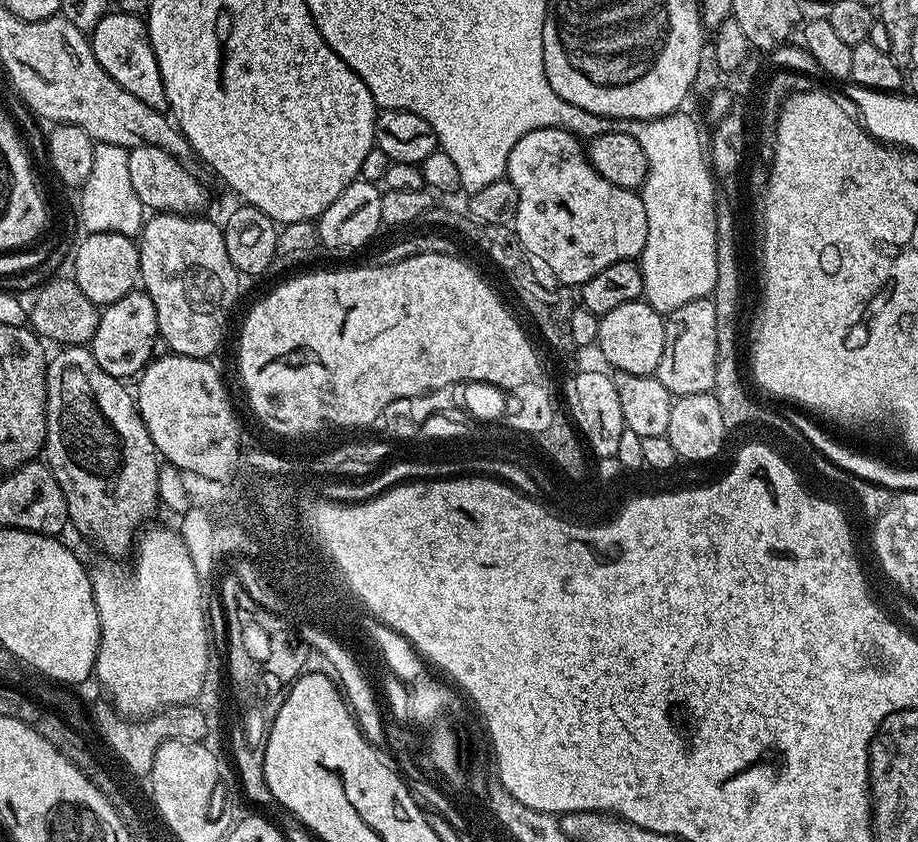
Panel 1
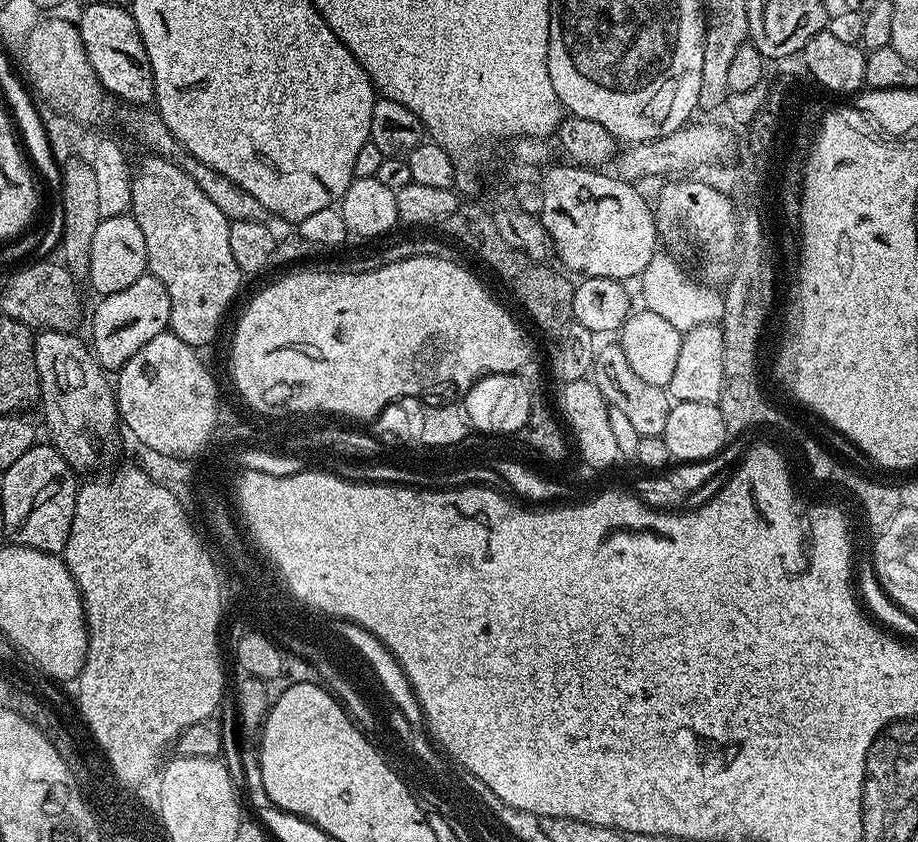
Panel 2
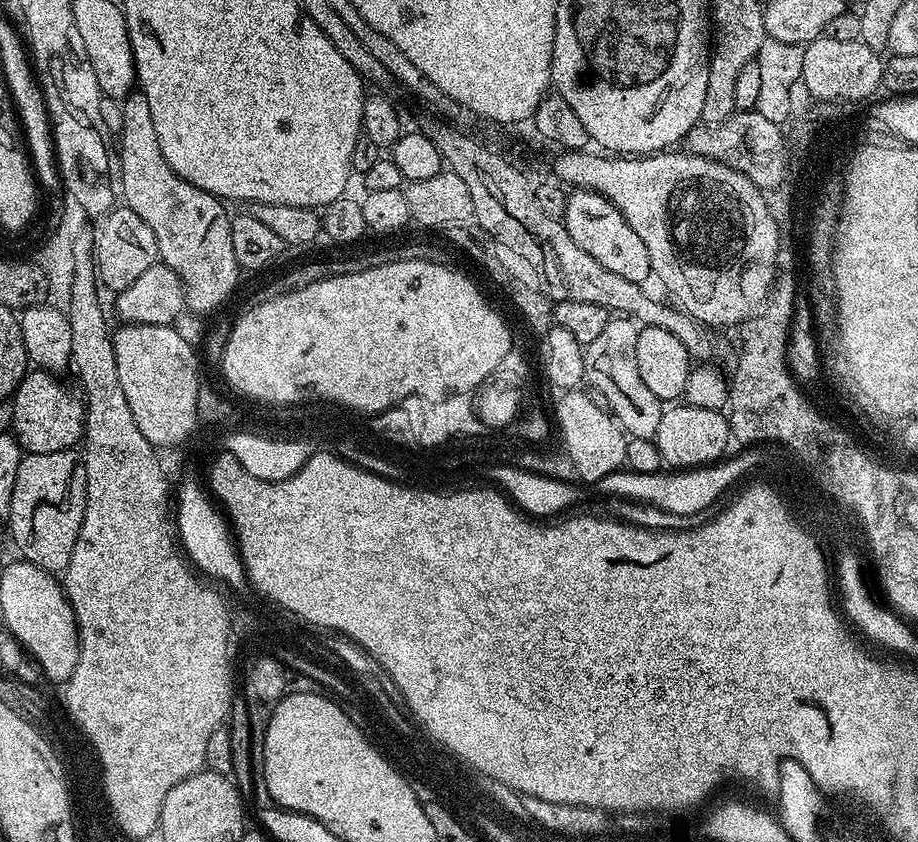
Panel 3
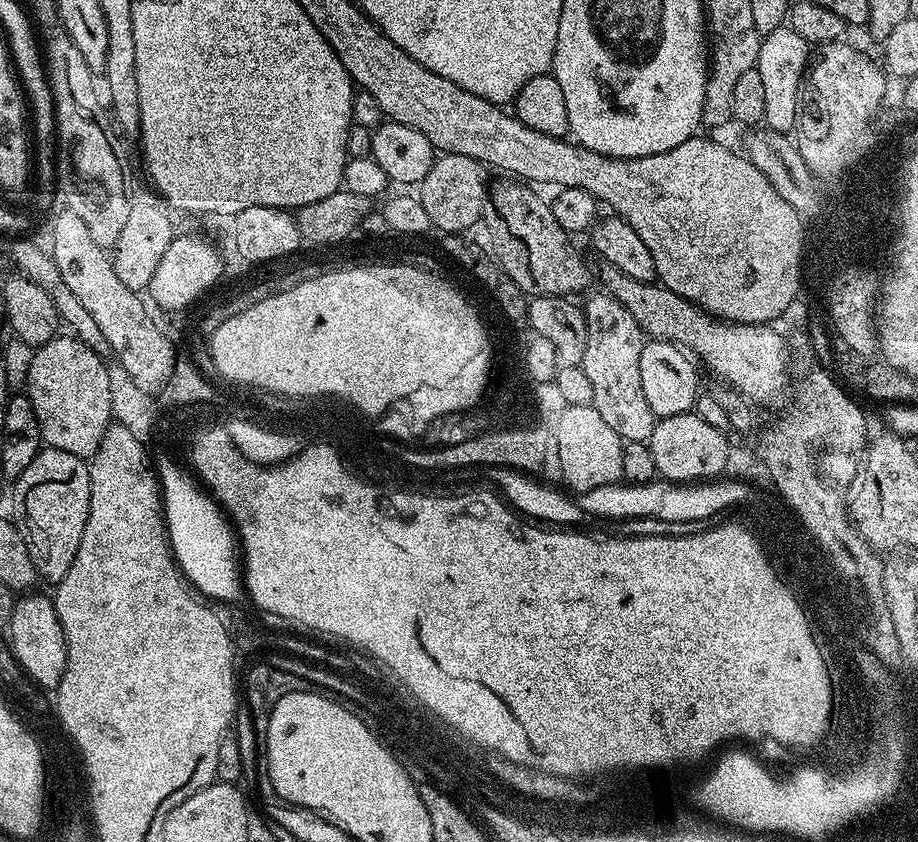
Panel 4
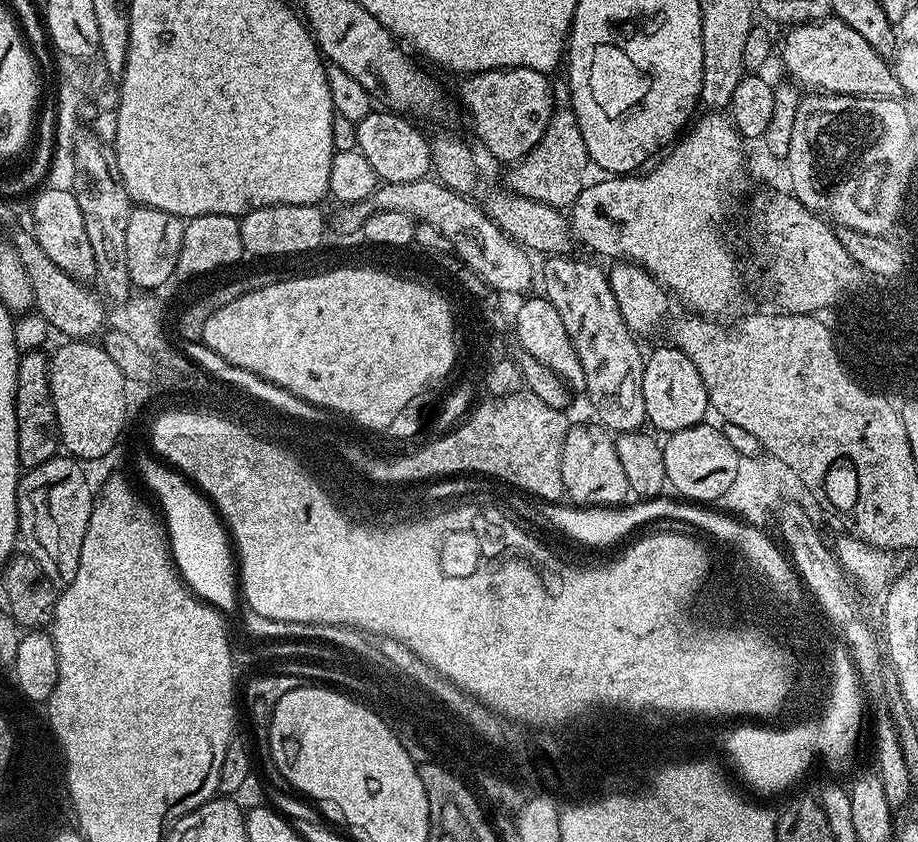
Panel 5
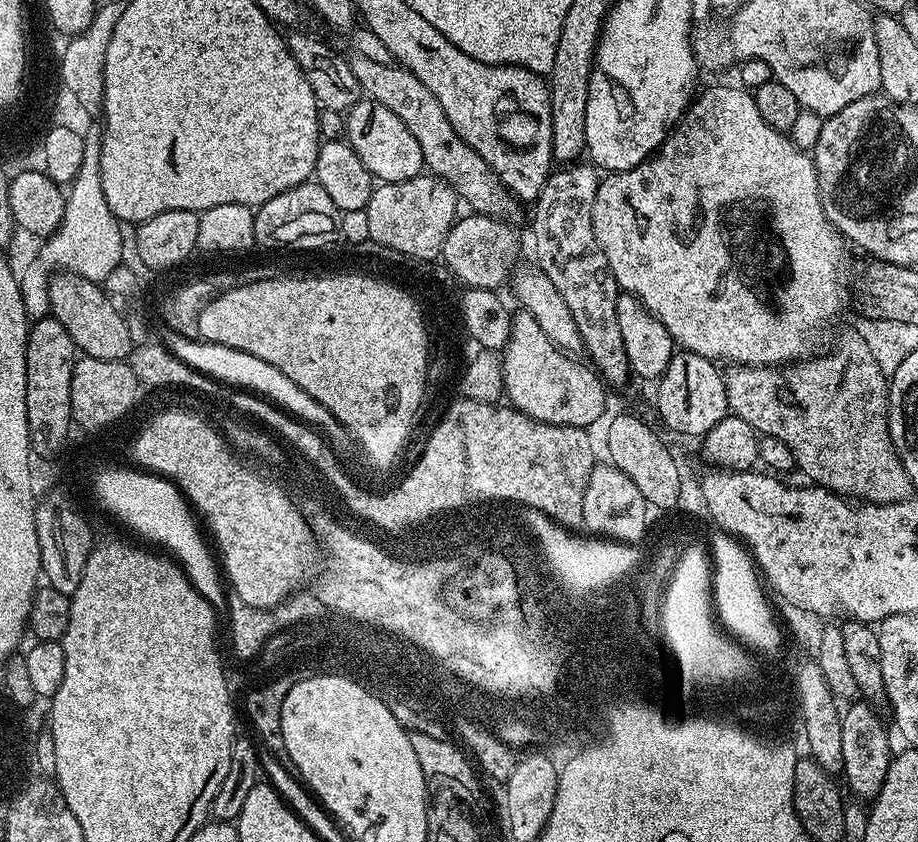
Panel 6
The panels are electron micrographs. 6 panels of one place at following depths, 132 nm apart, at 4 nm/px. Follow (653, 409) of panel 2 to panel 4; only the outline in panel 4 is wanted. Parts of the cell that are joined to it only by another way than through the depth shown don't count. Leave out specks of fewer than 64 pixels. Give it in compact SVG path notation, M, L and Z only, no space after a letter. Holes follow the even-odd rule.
M599 295L590 297L582 304L584 321L588 323L582 366L594 390L592 407L598 410L598 414L602 414L606 426L610 426L610 430L614 430L614 434L618 434L621 440L645 443L652 436L658 419L650 410L650 402L646 402L642 377L638 371L646 337L638 322L634 322L634 314L630 314L626 306L622 306L612 296Z

